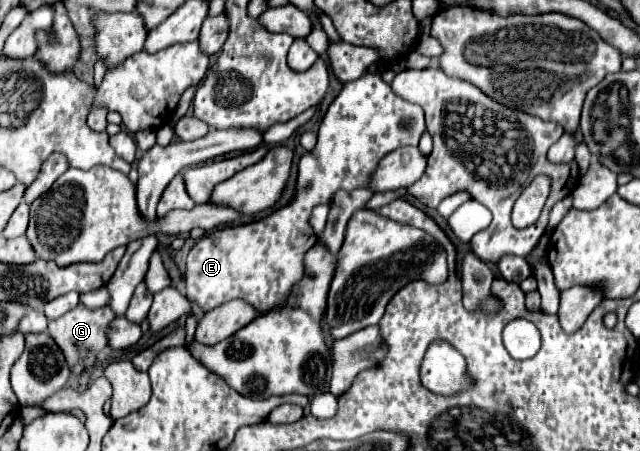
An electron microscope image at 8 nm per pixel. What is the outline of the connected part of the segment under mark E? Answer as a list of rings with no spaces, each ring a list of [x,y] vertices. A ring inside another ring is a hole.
[[[366,73],[358,77],[352,83],[346,83],[340,91],[340,95],[332,101],[328,107],[320,129],[318,129],[318,143],[316,147],[302,155],[298,163],[298,183],[296,183],[296,197],[290,205],[278,209],[270,217],[264,217],[260,221],[238,225],[238,227],[222,227],[214,233],[208,233],[200,241],[194,243],[194,247],[188,253],[186,261],[186,297],[190,303],[196,303],[202,311],[210,311],[222,303],[228,303],[232,299],[242,299],[256,307],[258,311],[270,311],[276,307],[282,307],[292,291],[292,287],[304,277],[304,253],[316,243],[316,235],[312,227],[308,225],[308,217],[314,205],[330,203],[332,193],[338,189],[358,189],[368,183],[370,173],[376,169],[378,161],[388,155],[390,151],[398,147],[418,147],[422,133],[426,131],[424,123],[424,111],[420,105],[404,101],[398,97],[388,83],[380,77],[380,73]]]

